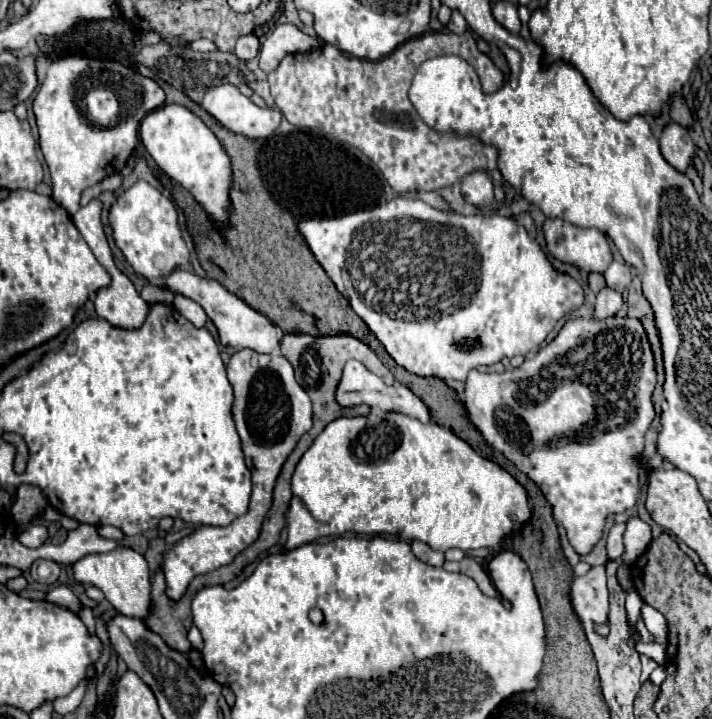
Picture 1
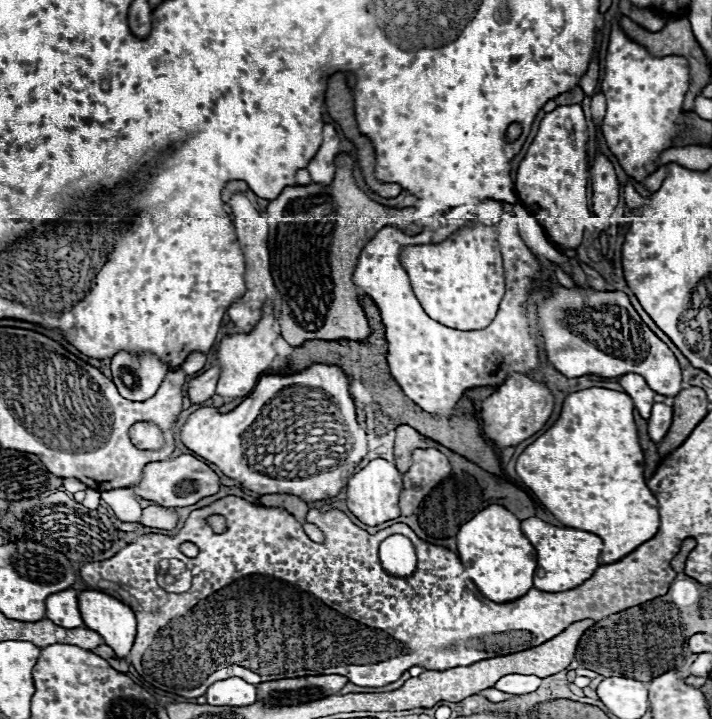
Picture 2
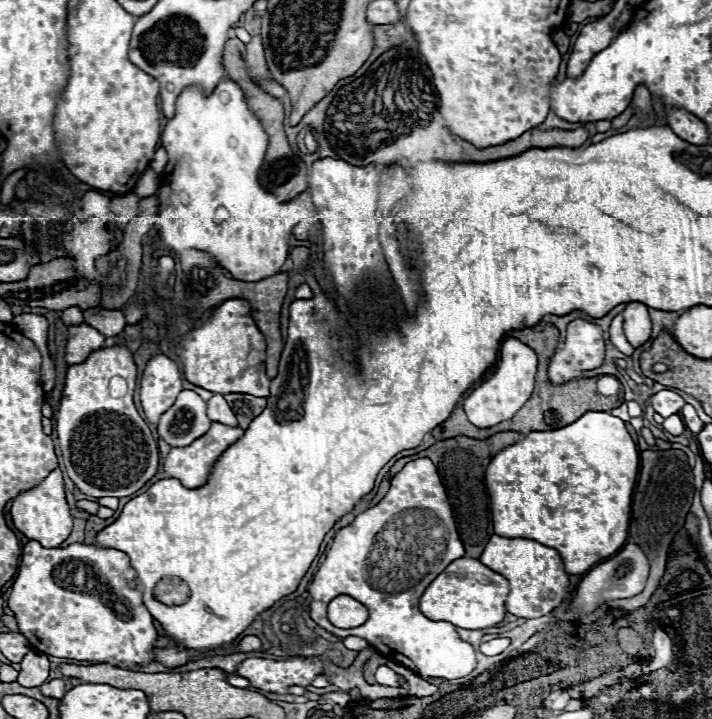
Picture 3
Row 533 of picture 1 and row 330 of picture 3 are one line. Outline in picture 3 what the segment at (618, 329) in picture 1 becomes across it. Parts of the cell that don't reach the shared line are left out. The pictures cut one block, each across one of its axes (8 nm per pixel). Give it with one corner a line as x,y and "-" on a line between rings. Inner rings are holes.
584,318
572,320
566,328
566,338
558,342
550,358
548,380
552,384
562,384
586,378
584,372
604,364
604,350
604,332
598,324

